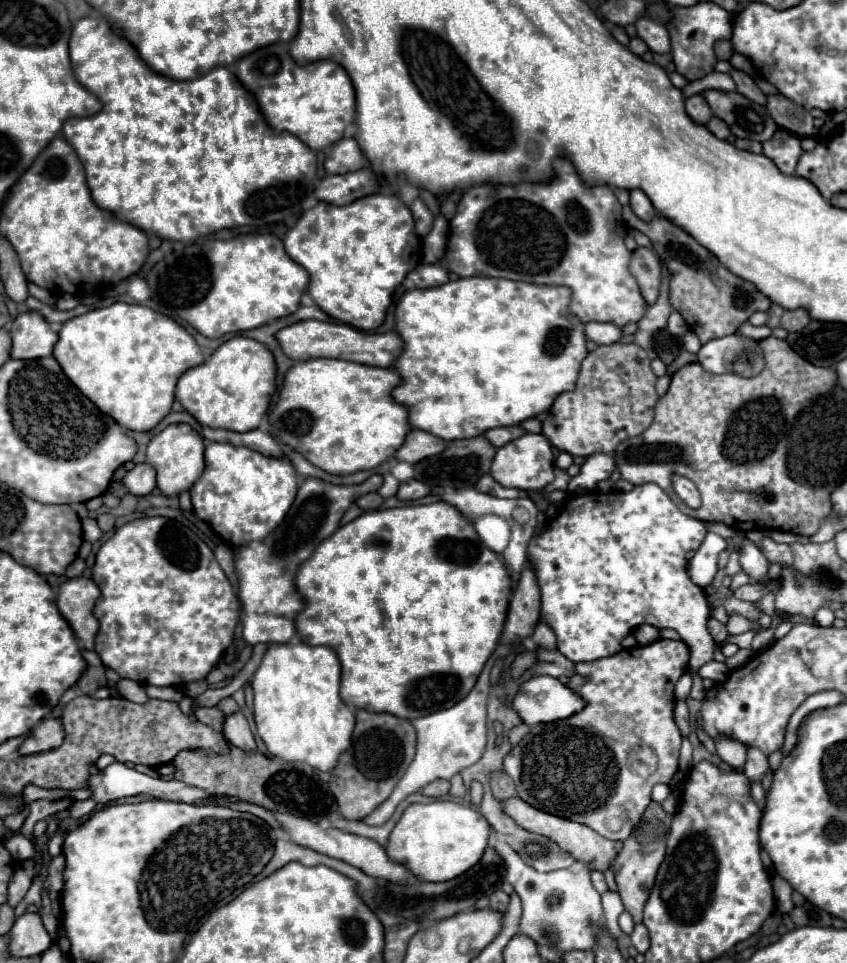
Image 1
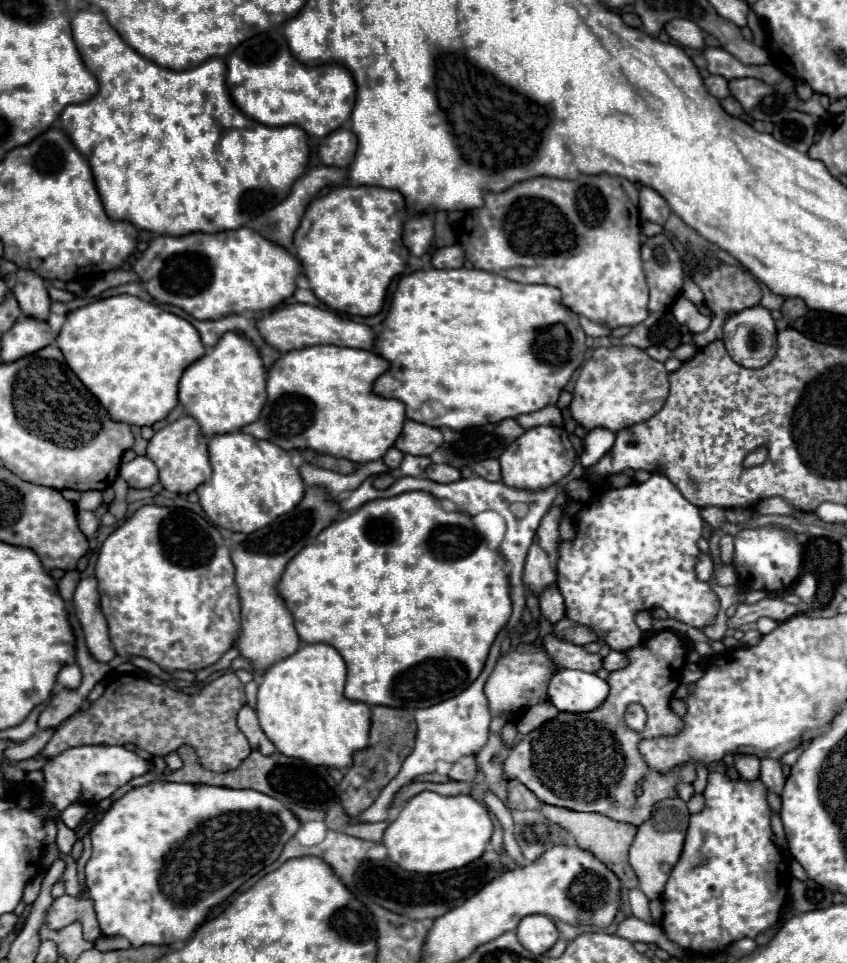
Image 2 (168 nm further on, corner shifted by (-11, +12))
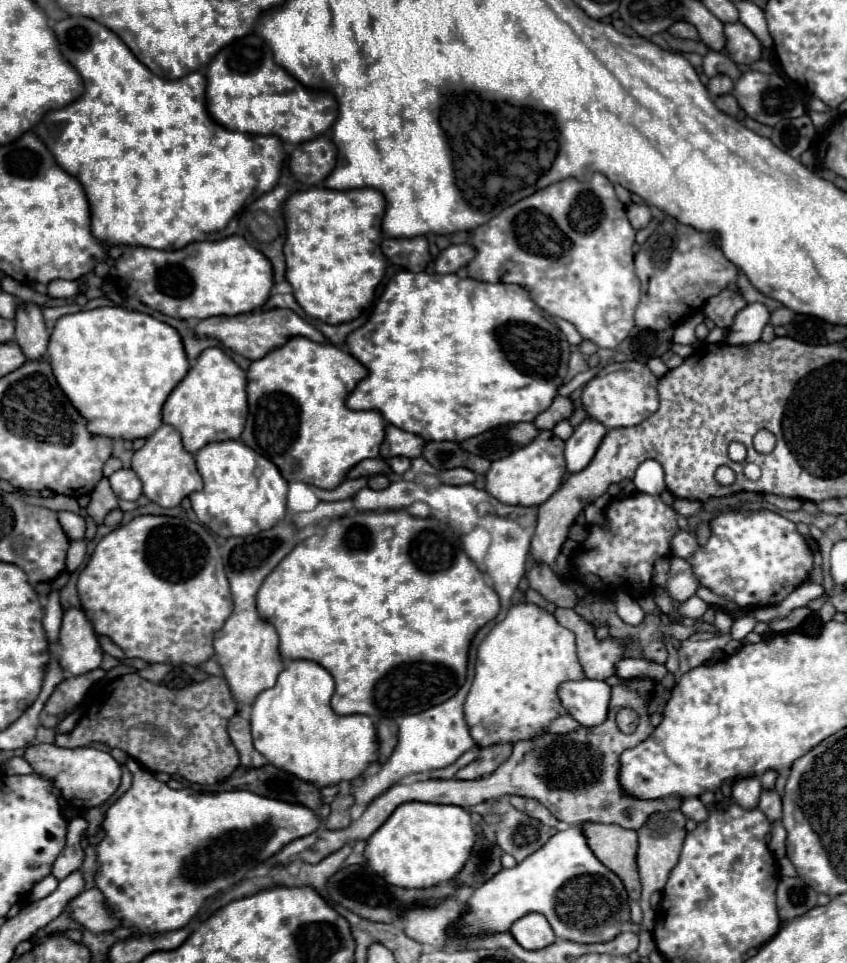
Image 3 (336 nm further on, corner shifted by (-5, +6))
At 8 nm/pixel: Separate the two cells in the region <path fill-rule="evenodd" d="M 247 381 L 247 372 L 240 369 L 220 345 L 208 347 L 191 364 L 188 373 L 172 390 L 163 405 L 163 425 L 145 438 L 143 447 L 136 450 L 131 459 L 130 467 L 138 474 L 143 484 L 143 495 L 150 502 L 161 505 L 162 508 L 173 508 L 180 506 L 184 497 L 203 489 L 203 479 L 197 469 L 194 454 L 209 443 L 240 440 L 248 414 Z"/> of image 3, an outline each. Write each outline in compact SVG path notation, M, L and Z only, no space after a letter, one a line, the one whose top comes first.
M220 345L208 347L166 399L163 424L172 425L180 432L184 449L192 454L209 443L240 440L248 414L247 381L247 372L240 369Z
M163 424L150 437L145 438L141 449L133 453L131 468L143 484L143 495L163 508L180 506L184 497L203 489L203 479L196 466L194 454L184 449L180 432L172 425Z

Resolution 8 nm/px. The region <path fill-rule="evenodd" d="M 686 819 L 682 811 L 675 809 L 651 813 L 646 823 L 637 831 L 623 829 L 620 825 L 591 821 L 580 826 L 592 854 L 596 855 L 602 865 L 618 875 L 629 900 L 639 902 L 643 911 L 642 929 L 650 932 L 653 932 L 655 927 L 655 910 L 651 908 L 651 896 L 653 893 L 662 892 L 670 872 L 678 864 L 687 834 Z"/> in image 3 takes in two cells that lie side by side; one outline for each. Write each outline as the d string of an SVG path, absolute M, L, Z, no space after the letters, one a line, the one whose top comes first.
M679 809L651 813L646 823L637 829L636 865L641 883L639 904L643 911L642 929L650 932L653 932L653 927L655 927L655 910L651 908L651 896L653 893L662 892L670 872L678 864L687 834L686 819Z
M591 821L582 824L580 829L592 854L596 855L602 865L618 875L629 900L639 902L641 883L636 865L637 831Z

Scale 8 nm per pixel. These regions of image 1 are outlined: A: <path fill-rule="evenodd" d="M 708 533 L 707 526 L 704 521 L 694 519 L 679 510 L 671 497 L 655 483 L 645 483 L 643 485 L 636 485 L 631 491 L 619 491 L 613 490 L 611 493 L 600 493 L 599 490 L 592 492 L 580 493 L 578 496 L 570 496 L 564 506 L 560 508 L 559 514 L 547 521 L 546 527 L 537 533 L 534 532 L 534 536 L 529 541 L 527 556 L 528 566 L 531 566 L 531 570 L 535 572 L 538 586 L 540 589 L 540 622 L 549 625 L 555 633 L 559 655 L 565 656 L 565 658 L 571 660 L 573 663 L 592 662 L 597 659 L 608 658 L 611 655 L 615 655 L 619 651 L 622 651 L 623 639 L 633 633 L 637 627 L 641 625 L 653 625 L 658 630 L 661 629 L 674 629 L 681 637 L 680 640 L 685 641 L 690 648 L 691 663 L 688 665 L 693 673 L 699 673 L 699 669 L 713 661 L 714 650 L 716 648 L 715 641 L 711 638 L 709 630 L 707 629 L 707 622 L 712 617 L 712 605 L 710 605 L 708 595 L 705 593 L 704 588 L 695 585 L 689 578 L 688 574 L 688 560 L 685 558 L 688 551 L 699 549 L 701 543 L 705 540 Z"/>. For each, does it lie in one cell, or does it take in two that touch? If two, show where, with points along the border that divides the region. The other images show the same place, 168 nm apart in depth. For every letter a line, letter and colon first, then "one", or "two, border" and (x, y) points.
A: one

